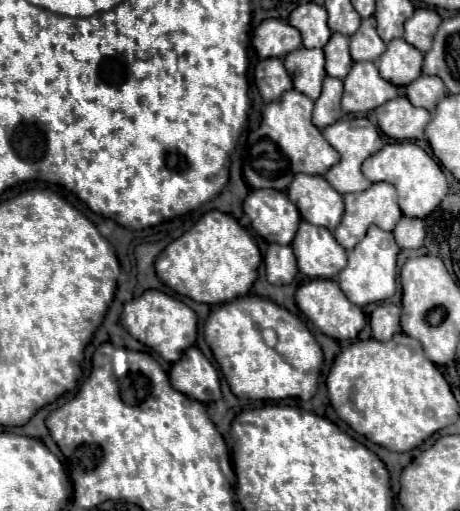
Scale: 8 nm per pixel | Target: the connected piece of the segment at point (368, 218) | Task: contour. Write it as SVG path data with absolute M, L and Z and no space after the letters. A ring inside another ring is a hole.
M384 181L374 183L366 191L344 195L344 205L346 205L346 211L344 211L342 223L334 231L334 237L348 251L366 235L366 229L370 225L378 225L384 231L392 231L396 227L396 223L400 221L400 217L402 217L402 211L400 211L398 201L396 201L396 189L390 183L384 183Z

